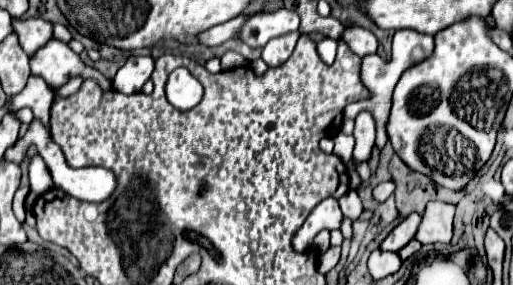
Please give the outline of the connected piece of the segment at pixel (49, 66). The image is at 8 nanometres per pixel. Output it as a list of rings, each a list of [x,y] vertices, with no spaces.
[[[56,38],[50,40],[50,44],[46,44],[46,48],[40,48],[34,54],[34,60],[30,60],[30,68],[32,68],[32,74],[44,78],[52,90],[62,88],[74,76],[80,76],[82,80],[92,78],[98,82],[98,86],[102,90],[112,88],[112,84],[96,68],[86,66],[68,44],[56,40]]]

